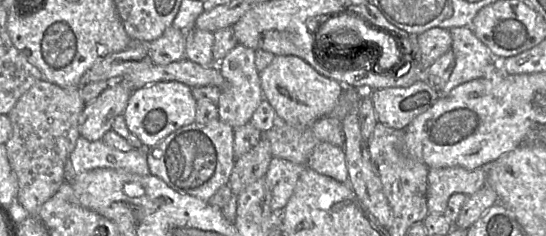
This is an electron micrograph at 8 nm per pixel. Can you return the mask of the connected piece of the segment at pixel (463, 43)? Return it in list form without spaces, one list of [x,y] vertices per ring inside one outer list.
[[[470,26],[449,30],[455,66],[445,86],[439,91],[440,96],[448,95],[455,87],[463,83],[495,74],[499,62],[488,47],[476,37]]]

